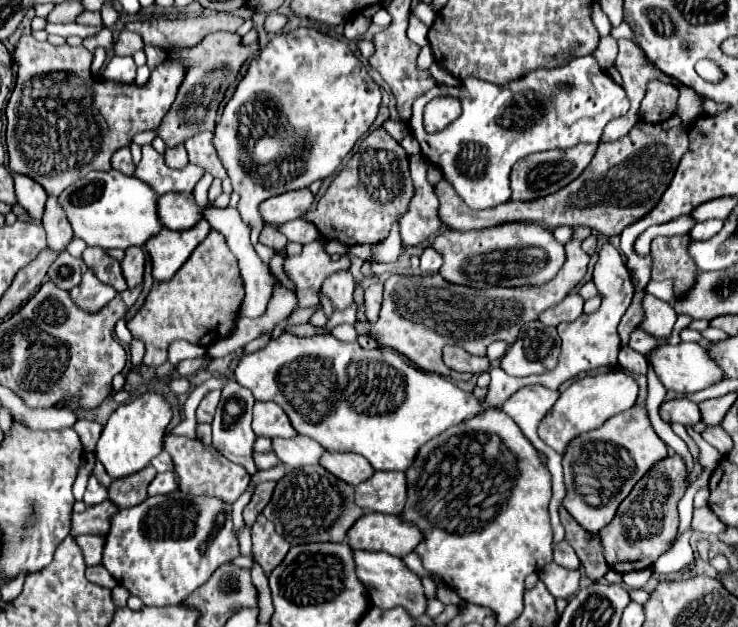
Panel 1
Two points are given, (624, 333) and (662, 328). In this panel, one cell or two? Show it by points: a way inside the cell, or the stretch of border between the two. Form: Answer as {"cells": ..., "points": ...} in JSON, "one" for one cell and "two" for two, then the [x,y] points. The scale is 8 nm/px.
{"cells":"two","points":[[637,329],[638,324],[640,324],[640,322],[642,322],[642,318],[644,318],[644,312],[642,312],[642,300],[646,293]]}

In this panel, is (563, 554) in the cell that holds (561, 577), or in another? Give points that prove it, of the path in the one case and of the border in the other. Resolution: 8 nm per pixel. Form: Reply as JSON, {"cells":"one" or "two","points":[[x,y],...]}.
{"cells":"two","points":[[553,561],[556,562],[556,564],[560,564],[561,567],[569,568],[570,570],[580,568]]}

